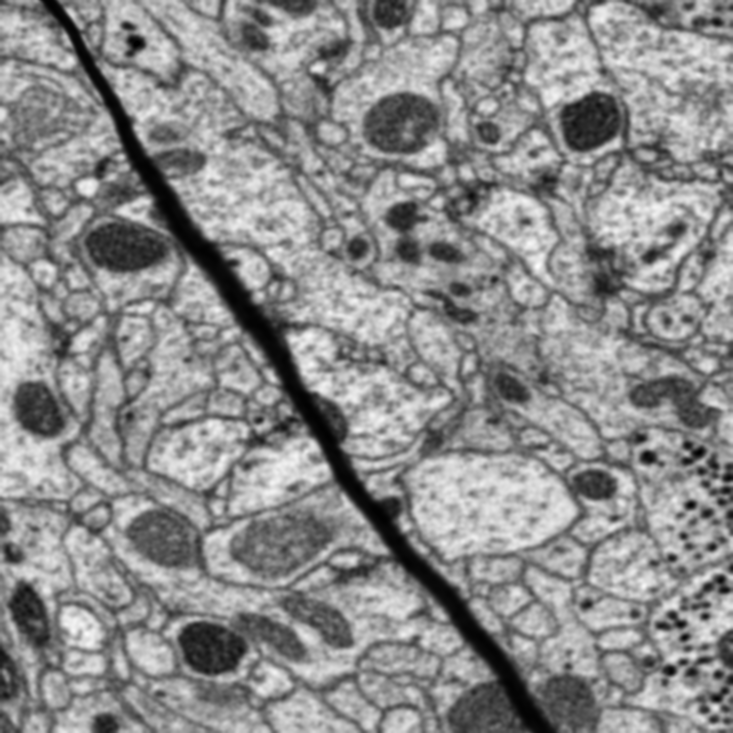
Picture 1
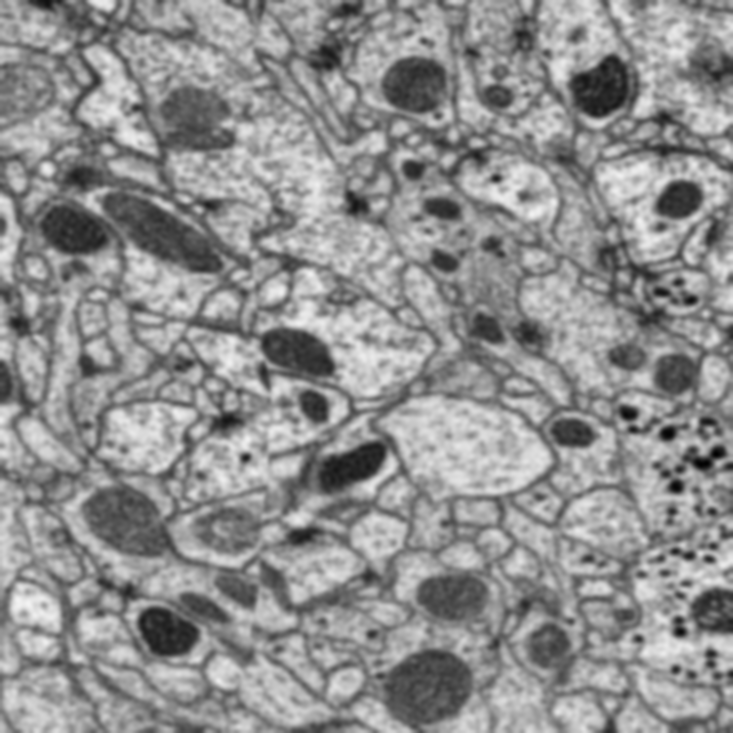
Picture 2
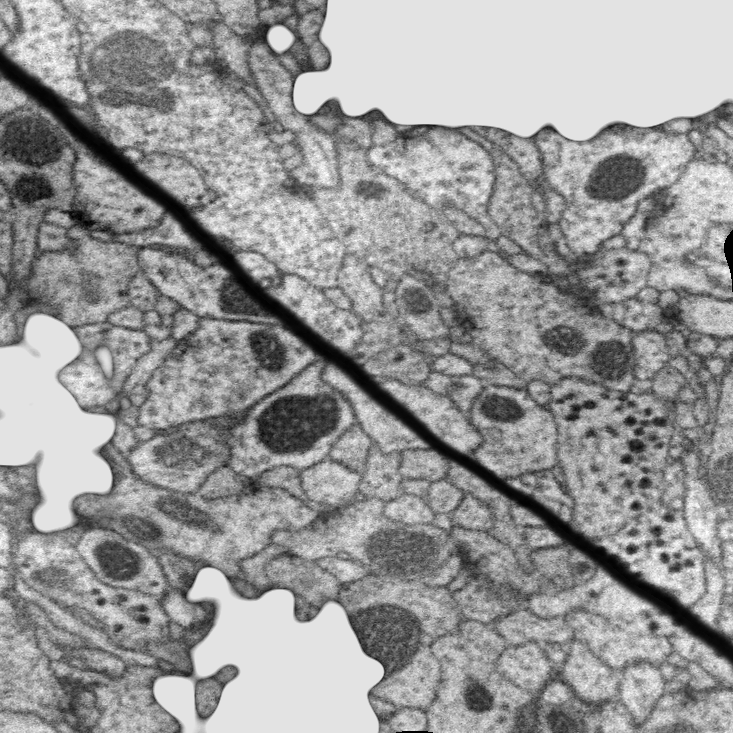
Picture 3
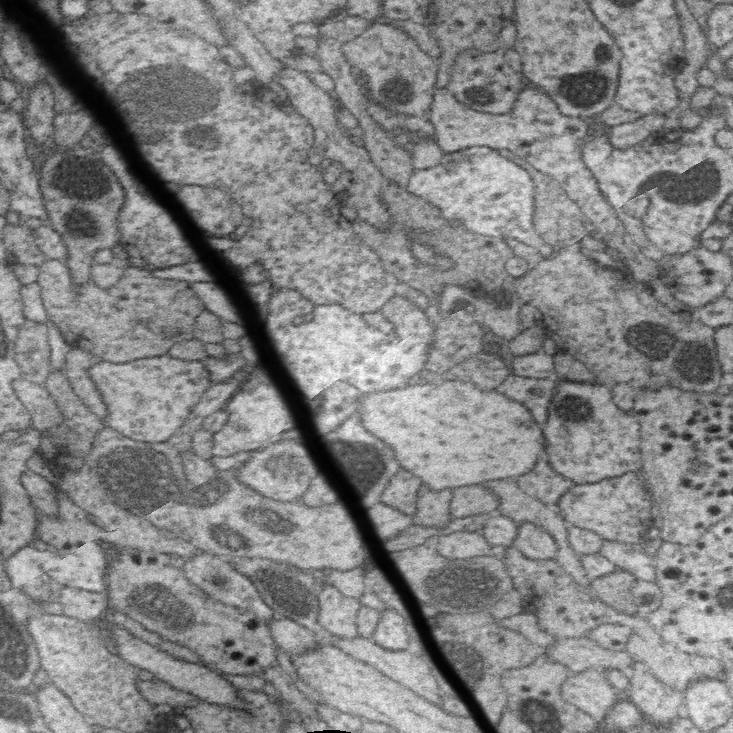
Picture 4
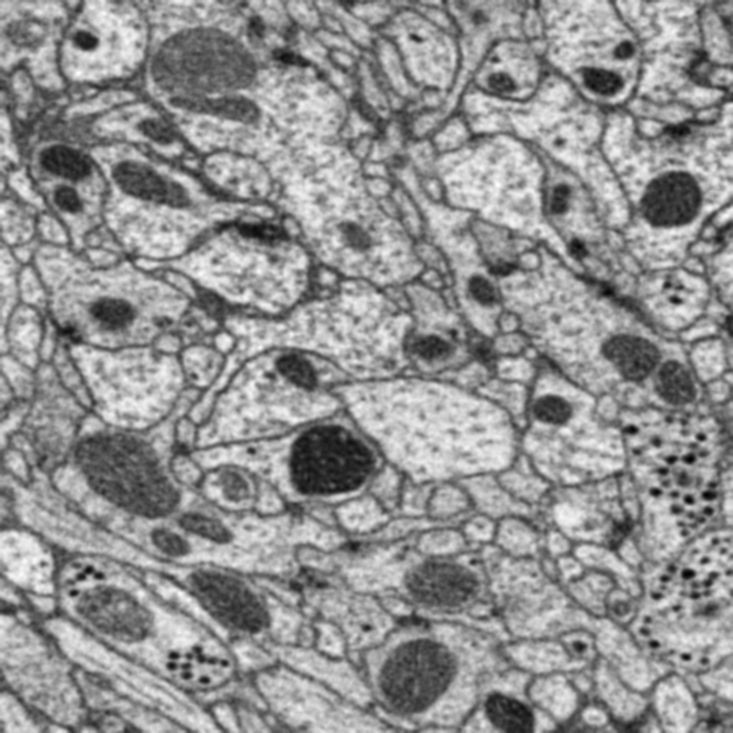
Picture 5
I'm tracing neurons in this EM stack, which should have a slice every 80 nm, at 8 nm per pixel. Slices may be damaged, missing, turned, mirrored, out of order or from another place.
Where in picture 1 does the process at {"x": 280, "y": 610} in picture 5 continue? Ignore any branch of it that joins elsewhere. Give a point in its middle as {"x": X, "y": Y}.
{"x": 348, "y": 700}

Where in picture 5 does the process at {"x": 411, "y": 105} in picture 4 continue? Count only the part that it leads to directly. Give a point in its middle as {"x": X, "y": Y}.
{"x": 432, "y": 57}

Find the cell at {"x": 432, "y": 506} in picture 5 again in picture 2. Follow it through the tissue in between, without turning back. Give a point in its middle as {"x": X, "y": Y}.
{"x": 484, "y": 512}

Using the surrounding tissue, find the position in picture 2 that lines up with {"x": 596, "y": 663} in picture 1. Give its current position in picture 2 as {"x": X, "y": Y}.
{"x": 579, "y": 613}

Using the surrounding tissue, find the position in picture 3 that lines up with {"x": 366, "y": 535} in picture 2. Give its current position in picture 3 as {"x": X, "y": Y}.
{"x": 321, "y": 486}

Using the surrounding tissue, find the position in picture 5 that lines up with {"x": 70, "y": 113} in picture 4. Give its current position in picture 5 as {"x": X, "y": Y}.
{"x": 51, "y": 109}

